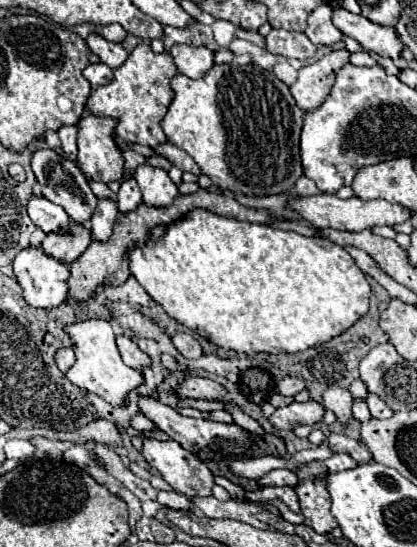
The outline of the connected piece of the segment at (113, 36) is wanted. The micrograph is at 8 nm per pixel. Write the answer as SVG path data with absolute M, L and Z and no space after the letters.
M119 24L103 26L103 28L99 30L99 34L101 34L105 40L109 40L109 42L117 42L117 44L121 44L121 42L123 42L123 38L127 36L127 32L125 32Z

